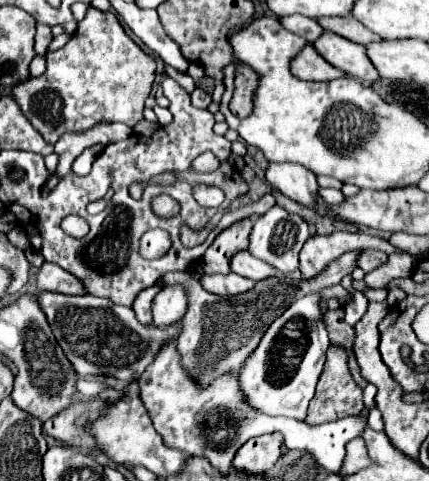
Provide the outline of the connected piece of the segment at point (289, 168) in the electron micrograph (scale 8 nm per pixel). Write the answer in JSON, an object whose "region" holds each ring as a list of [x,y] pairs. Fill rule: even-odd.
{"region":[[[270,163],[266,167],[266,181],[286,197],[306,207],[312,207],[318,197],[316,175],[296,163]]]}

